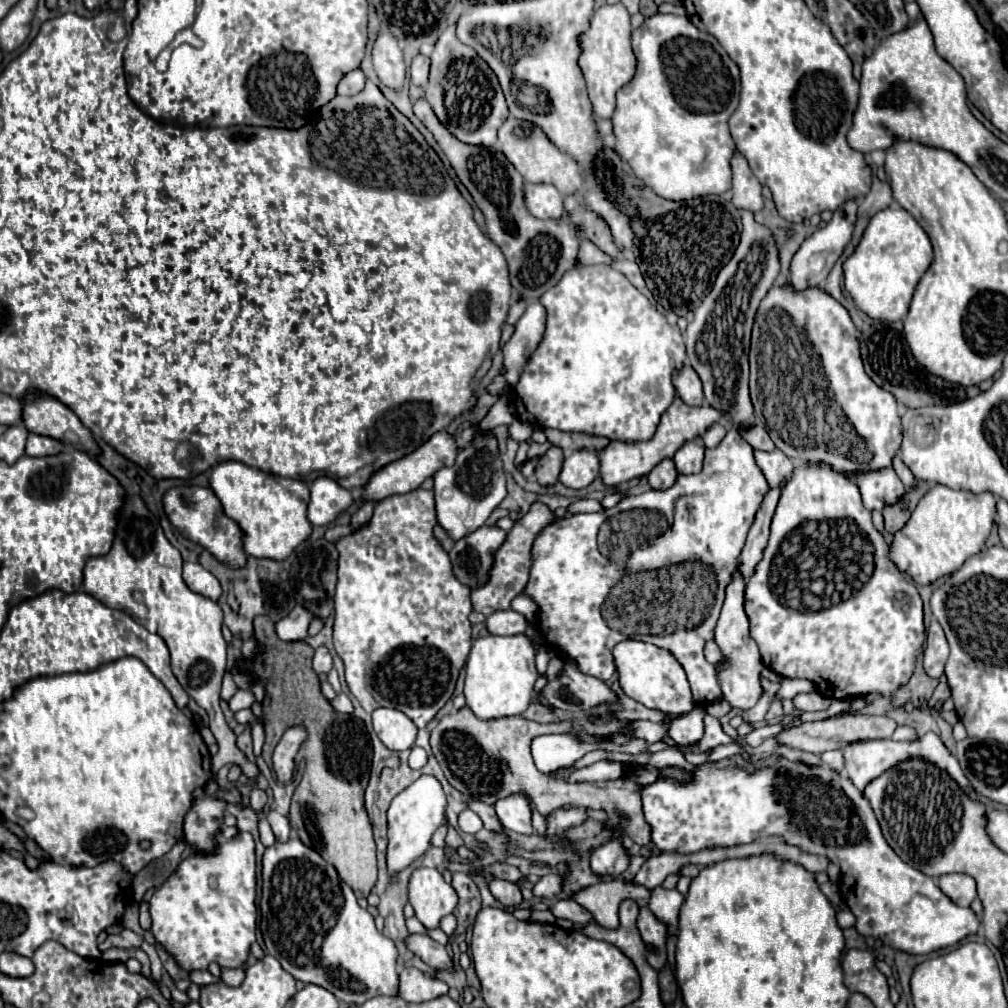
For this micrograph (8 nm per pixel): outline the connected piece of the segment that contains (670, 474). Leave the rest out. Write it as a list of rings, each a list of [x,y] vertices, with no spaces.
[[[663,460],[659,462],[647,476],[649,480],[649,486],[653,490],[667,490],[675,484],[675,478],[677,478],[677,470],[675,470],[675,464],[673,460]]]

